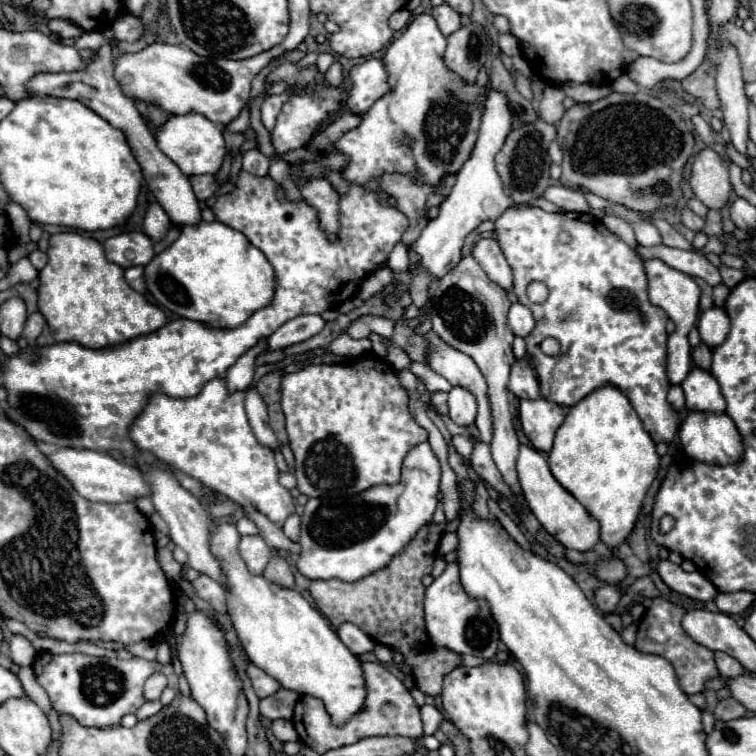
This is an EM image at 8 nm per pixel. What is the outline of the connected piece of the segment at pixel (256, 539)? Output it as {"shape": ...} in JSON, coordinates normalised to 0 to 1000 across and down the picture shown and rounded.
{"shape":[[[321,709],[316,717],[316,733],[324,741],[329,757],[345,759],[351,754],[351,746],[356,743],[358,725],[345,709]]]}

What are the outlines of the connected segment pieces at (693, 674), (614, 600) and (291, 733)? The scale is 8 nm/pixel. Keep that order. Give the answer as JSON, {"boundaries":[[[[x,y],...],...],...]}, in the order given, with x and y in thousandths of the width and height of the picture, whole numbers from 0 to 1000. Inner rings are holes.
{"boundaries":[[[[864,791],[861,802],[853,807],[851,817],[845,820],[840,857],[845,862],[853,862],[853,865],[877,868],[893,884],[896,902],[898,902],[901,913],[909,915],[909,918],[922,918],[922,915],[933,913],[930,910],[933,899],[948,897],[951,889],[948,889],[948,881],[946,881],[946,873],[943,873],[943,862],[938,857],[917,849],[911,844],[911,839],[903,833],[901,820],[903,820],[906,810],[909,807],[903,802],[898,802],[898,799],[890,799],[890,796],[880,794],[880,791]]],[[[800,772],[800,775],[787,780],[787,799],[798,810],[813,810],[816,799],[819,799],[819,791],[821,791],[821,786],[819,786],[819,780],[813,775]]],[[[361,952],[358,966],[361,966],[364,976],[372,979],[372,981],[388,981],[388,979],[396,976],[385,952]]]]}

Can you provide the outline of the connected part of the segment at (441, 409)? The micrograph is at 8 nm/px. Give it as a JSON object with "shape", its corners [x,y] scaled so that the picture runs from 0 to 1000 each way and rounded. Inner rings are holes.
{"shape":[[[583,517],[575,519],[573,524],[570,524],[570,534],[573,534],[573,540],[575,540],[582,549],[593,548],[591,525],[593,521]]]}

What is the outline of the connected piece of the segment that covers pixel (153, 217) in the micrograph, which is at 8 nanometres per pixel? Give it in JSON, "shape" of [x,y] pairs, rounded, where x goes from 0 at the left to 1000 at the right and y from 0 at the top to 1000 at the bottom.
{"shape":[[[200,267],[200,270],[194,272],[192,291],[189,291],[189,304],[192,304],[192,310],[194,310],[197,315],[202,315],[202,317],[213,317],[213,315],[221,310],[224,296],[226,296],[226,291],[224,291],[221,280],[218,280],[208,267]]]}

